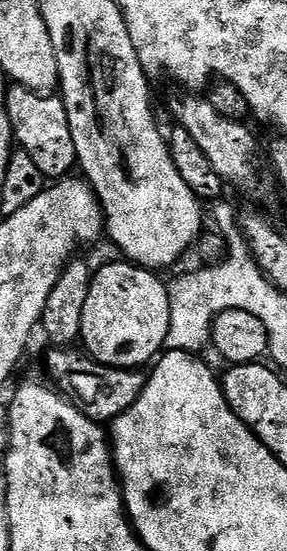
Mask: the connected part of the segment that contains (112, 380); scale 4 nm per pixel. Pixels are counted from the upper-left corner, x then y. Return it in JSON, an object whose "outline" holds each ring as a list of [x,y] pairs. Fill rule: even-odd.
{"outline":[[[51,349],[47,355],[47,371],[51,374],[50,382],[54,384],[60,395],[68,399],[74,407],[85,413],[94,423],[100,425],[110,424],[121,413],[125,413],[141,397],[145,375],[142,370],[125,367],[110,367],[104,363],[97,363],[90,355],[79,349]]]}

